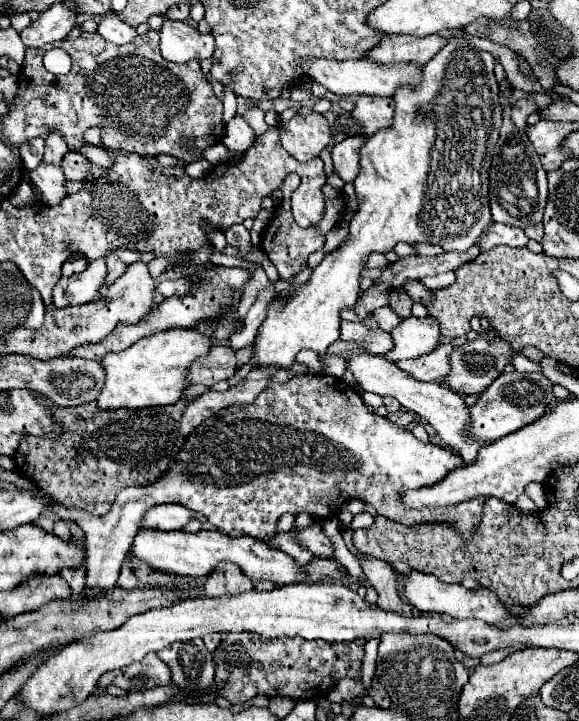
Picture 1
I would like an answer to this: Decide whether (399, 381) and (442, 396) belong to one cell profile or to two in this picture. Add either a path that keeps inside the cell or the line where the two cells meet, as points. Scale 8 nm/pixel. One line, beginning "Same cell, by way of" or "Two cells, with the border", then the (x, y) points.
Same cell, by way of (411, 389)

